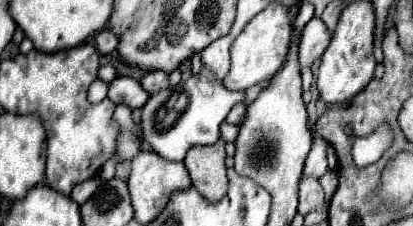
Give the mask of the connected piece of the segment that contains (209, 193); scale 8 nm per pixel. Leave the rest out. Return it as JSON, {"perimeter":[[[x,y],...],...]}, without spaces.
{"perimeter":[[[217,140],[211,146],[195,146],[187,152],[183,164],[189,170],[191,182],[203,198],[217,202],[227,194],[227,176],[225,176],[225,142]]]}

